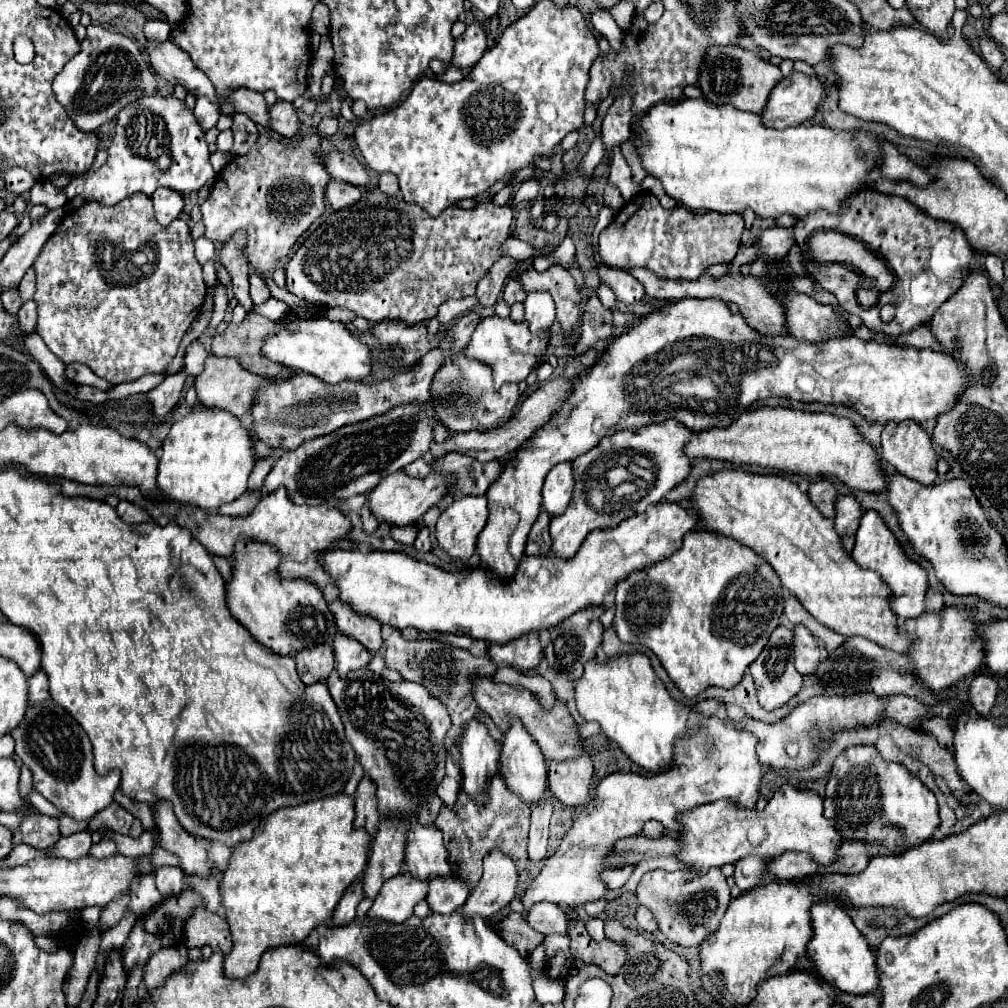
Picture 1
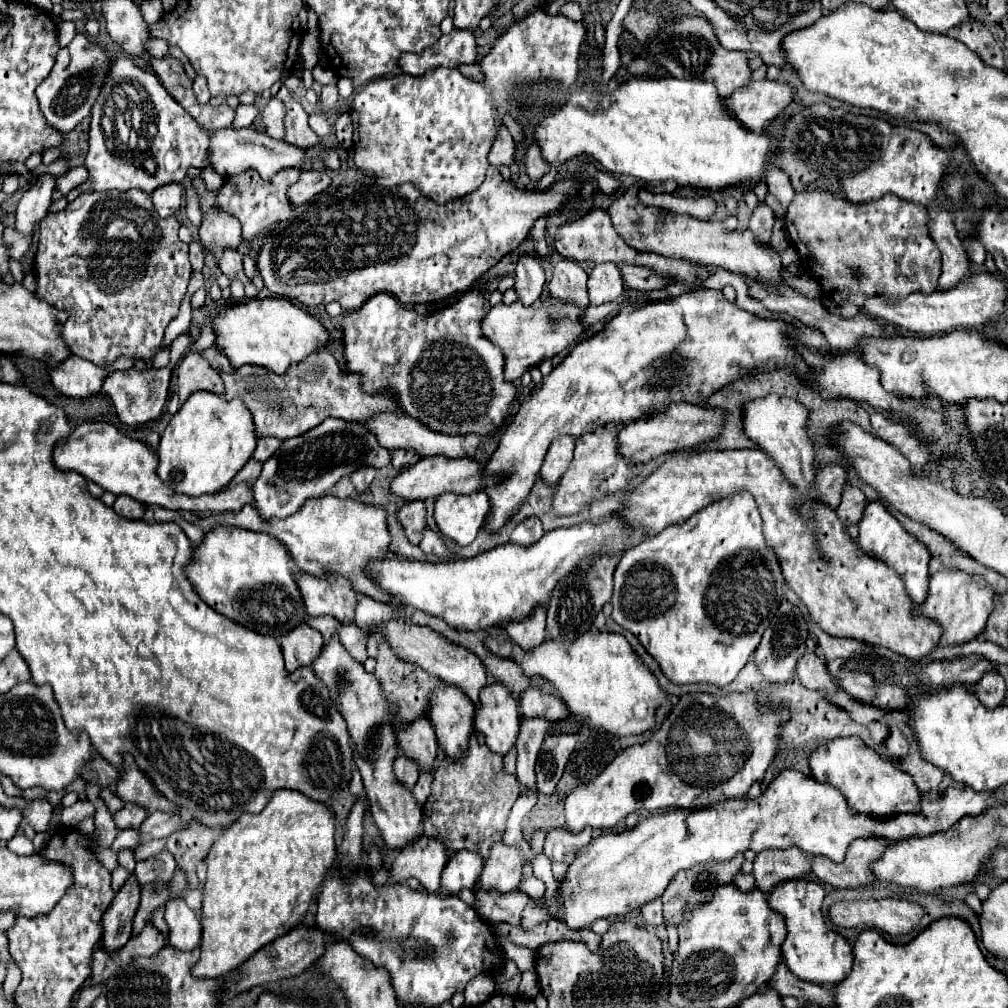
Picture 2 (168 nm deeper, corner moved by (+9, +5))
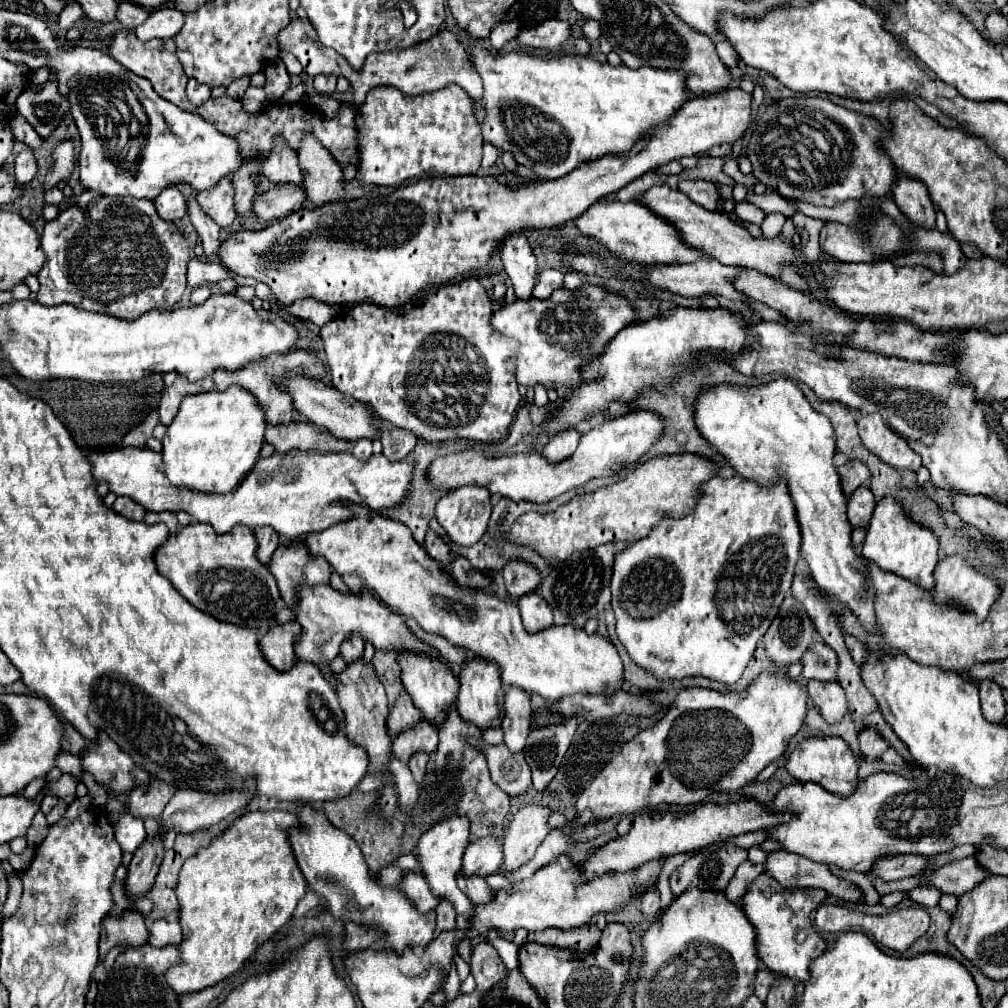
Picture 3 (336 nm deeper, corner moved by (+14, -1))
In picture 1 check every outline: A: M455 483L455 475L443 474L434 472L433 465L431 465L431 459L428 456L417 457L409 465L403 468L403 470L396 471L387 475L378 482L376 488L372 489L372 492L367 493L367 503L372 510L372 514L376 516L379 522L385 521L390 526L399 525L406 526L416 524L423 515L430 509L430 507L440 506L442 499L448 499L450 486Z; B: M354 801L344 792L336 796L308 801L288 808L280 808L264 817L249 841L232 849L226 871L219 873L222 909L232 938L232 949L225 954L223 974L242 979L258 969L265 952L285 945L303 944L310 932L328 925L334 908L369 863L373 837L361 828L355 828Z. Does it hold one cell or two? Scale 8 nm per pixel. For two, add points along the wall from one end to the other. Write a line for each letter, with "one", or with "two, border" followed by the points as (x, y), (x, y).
A: two, border (402, 470), (414, 477), (425, 476), (433, 470)
B: one

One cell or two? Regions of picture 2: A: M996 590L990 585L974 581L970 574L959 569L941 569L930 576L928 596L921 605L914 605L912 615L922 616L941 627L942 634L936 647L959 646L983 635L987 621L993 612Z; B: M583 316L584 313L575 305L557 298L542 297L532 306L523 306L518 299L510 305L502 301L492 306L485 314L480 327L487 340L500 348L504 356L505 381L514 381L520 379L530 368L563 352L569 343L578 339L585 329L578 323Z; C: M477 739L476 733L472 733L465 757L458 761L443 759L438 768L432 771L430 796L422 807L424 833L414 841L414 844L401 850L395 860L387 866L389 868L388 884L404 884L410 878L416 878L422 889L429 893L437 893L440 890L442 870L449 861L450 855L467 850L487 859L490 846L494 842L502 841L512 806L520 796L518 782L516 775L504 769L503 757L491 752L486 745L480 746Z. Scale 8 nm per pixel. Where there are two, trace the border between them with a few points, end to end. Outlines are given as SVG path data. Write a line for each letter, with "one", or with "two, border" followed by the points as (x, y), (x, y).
A: one
B: one
C: two, border (424, 833), (437, 839), (449, 855)

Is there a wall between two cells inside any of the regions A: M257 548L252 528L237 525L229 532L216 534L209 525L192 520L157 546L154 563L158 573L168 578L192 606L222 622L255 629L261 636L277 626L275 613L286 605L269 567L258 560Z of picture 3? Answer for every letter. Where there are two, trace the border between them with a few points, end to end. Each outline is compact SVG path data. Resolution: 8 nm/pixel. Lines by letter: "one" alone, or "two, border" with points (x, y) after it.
A: one

